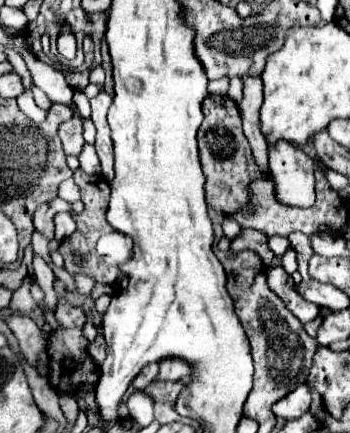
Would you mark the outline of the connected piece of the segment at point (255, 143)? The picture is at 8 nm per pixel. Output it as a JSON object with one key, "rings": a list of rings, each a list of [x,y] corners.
{"rings":[[[243,76],[245,88],[243,88],[243,100],[239,102],[239,112],[243,118],[243,132],[251,144],[253,156],[257,164],[267,170],[267,142],[263,138],[263,132],[259,130],[259,106],[263,102],[263,84],[261,78]]]}

